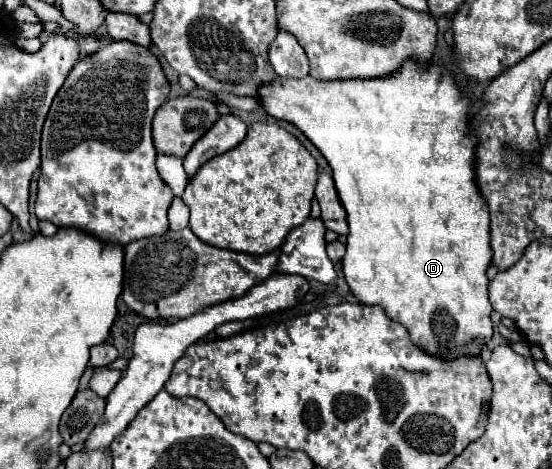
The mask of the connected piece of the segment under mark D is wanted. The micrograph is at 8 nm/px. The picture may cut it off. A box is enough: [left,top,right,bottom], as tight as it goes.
[256,61,492,361]

